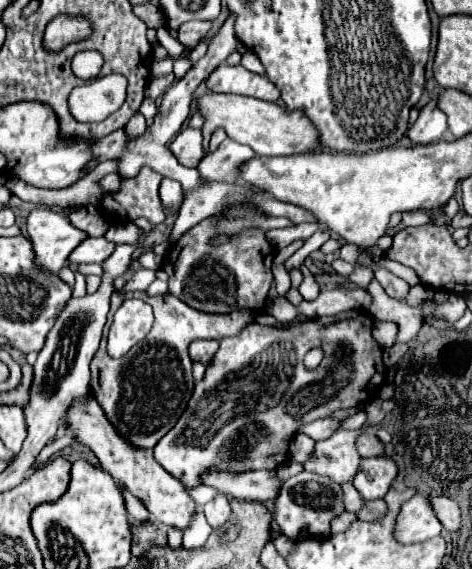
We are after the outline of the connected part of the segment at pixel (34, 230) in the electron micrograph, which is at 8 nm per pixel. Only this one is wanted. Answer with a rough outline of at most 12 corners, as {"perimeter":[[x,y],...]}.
{"perimeter":[[47,206],[29,214],[37,264],[53,274],[85,232]]}

